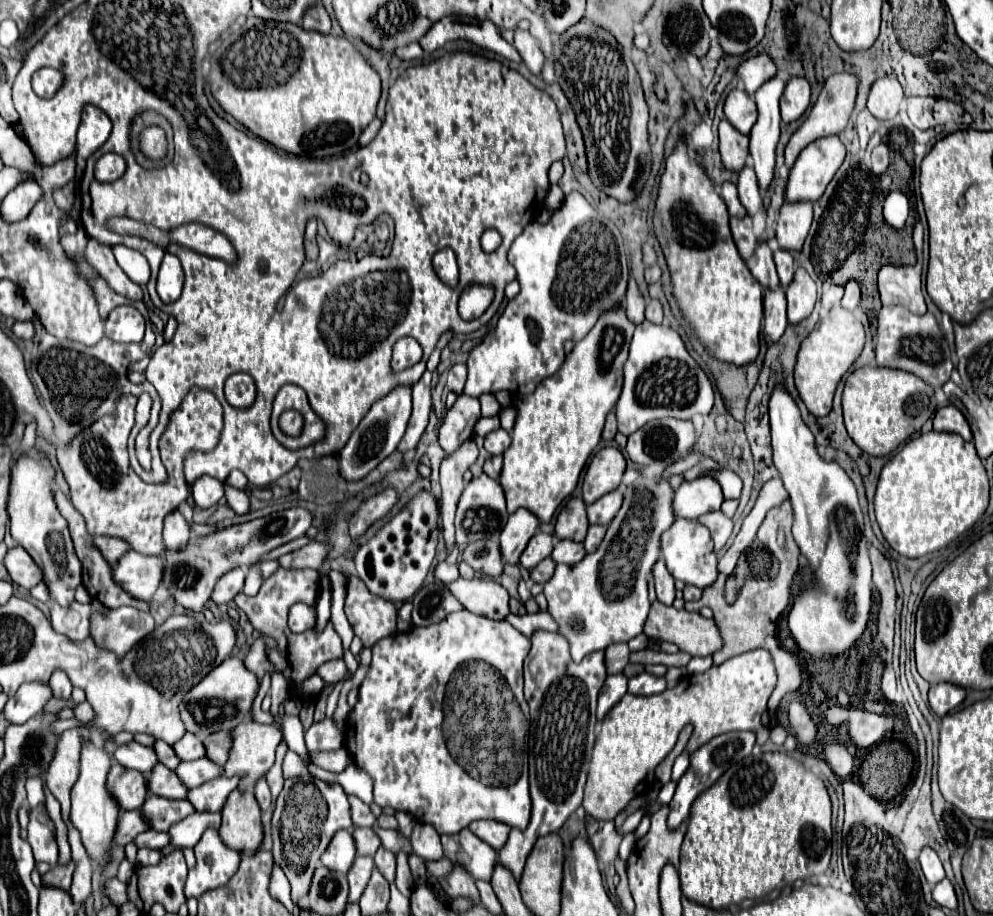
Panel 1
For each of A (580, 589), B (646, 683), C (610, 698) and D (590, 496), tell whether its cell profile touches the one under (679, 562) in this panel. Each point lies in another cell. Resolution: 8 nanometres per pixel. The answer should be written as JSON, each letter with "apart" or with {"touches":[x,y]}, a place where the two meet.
{"A":{"touches":[661,536]},"B":"apart","C":"apart","D":"apart"}

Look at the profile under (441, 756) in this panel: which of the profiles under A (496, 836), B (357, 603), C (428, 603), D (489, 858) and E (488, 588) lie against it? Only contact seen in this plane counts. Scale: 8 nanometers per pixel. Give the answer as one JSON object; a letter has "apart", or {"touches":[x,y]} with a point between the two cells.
{"A":{"touches":[490,819]},"B":{"touches":[383,637]},"C":{"touches":[439,621]},"D":{"touches":[454,833]},"E":{"touches":[484,615]}}

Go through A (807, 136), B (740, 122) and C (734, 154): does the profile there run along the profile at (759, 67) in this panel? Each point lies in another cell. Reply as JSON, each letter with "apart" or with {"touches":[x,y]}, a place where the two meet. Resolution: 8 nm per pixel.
{"A":"apart","B":{"touches":[747,94]},"C":"apart"}

